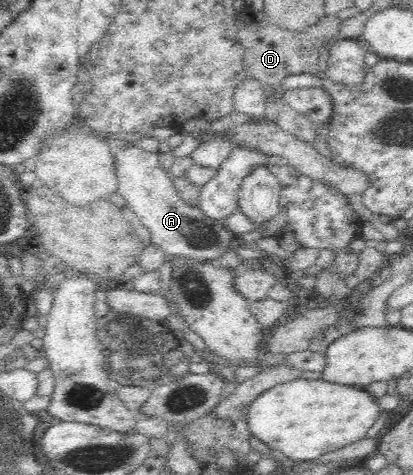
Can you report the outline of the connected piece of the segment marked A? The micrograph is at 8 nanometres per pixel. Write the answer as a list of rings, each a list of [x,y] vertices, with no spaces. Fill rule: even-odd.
[[[137,146],[116,152],[116,174],[118,174],[118,192],[126,198],[130,208],[150,230],[152,242],[165,254],[189,258],[204,262],[224,256],[224,252],[234,250],[238,238],[223,224],[206,218],[196,206],[188,206],[172,184],[172,177],[166,172],[158,156],[152,152],[140,150]]]

